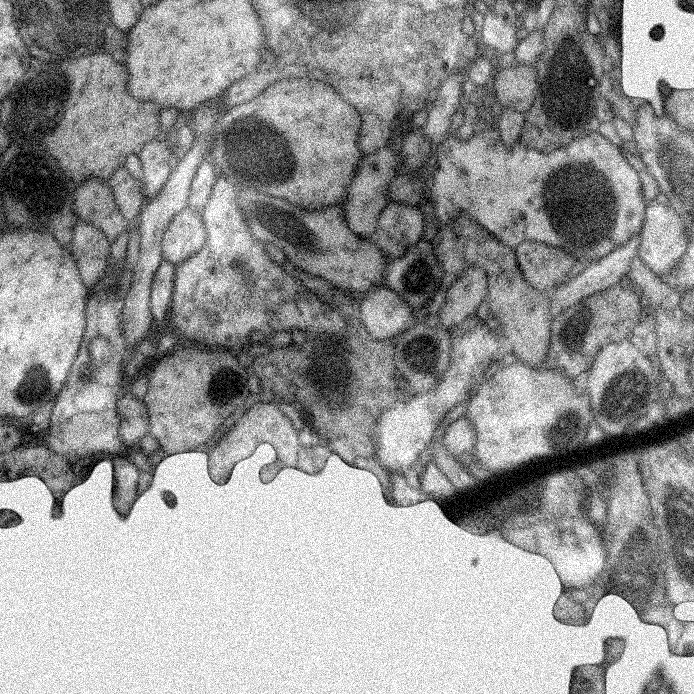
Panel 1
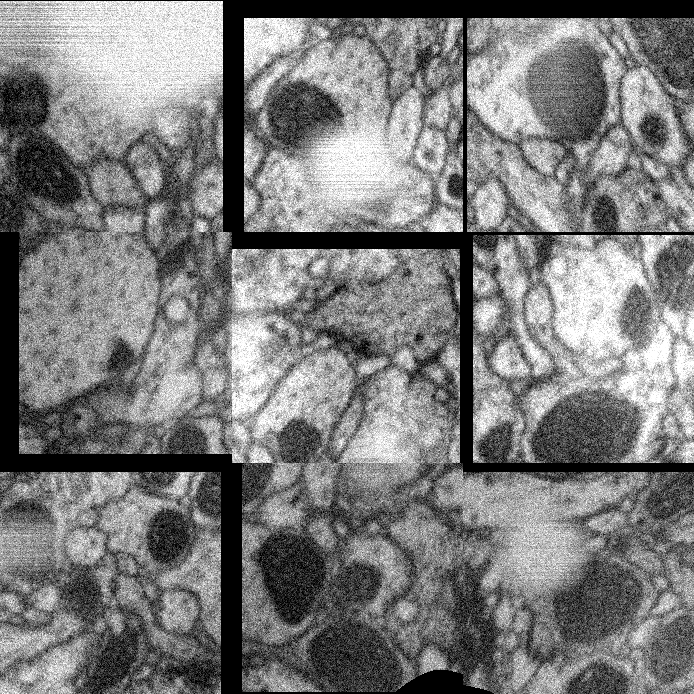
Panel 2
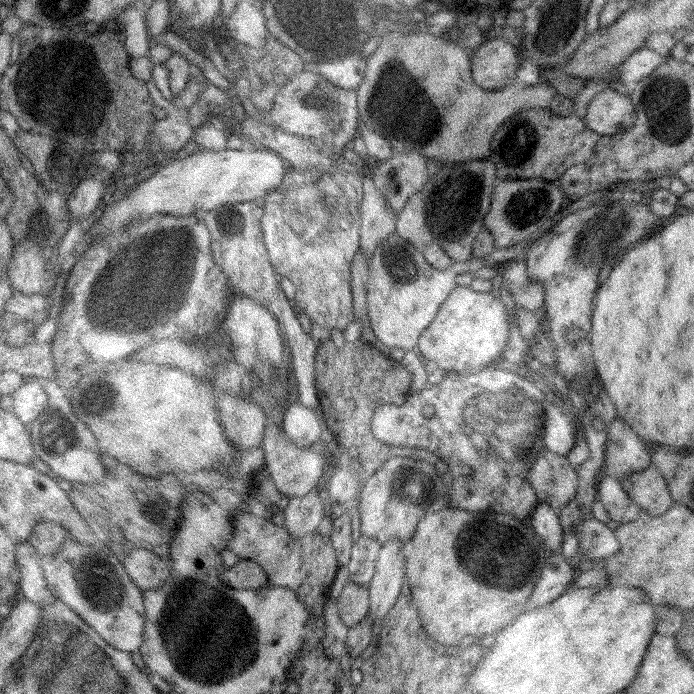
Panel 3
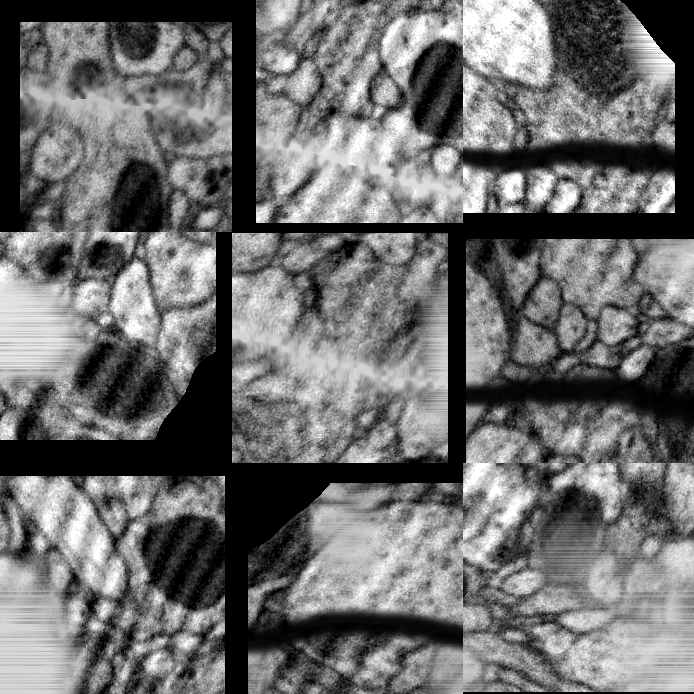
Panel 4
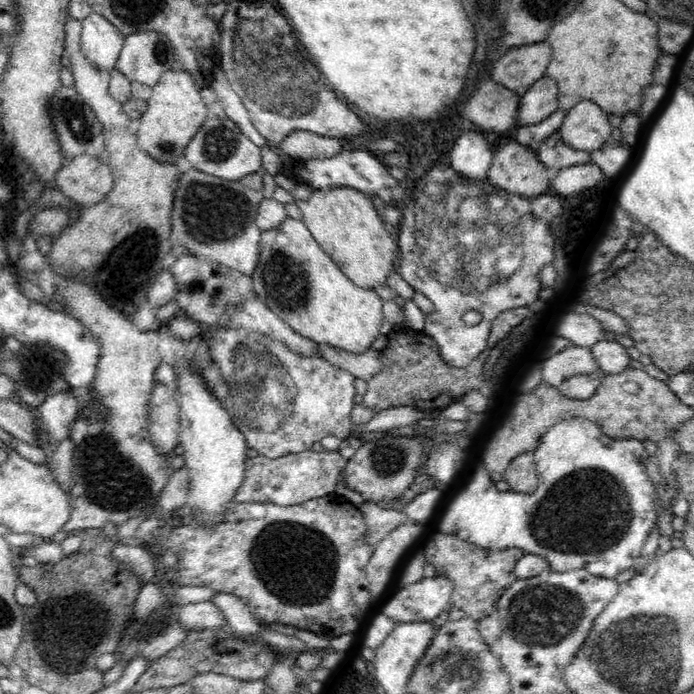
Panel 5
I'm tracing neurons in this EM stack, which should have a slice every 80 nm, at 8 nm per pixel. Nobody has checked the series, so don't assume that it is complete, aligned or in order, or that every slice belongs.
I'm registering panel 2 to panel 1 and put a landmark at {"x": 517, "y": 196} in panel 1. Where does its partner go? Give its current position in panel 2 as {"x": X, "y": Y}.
{"x": 510, "y": 96}

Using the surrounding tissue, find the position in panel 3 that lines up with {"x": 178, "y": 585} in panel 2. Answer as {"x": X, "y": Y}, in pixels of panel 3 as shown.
{"x": 503, "y": 93}

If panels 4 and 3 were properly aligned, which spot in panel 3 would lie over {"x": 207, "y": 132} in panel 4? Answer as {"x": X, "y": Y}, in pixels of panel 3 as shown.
{"x": 420, "y": 212}

